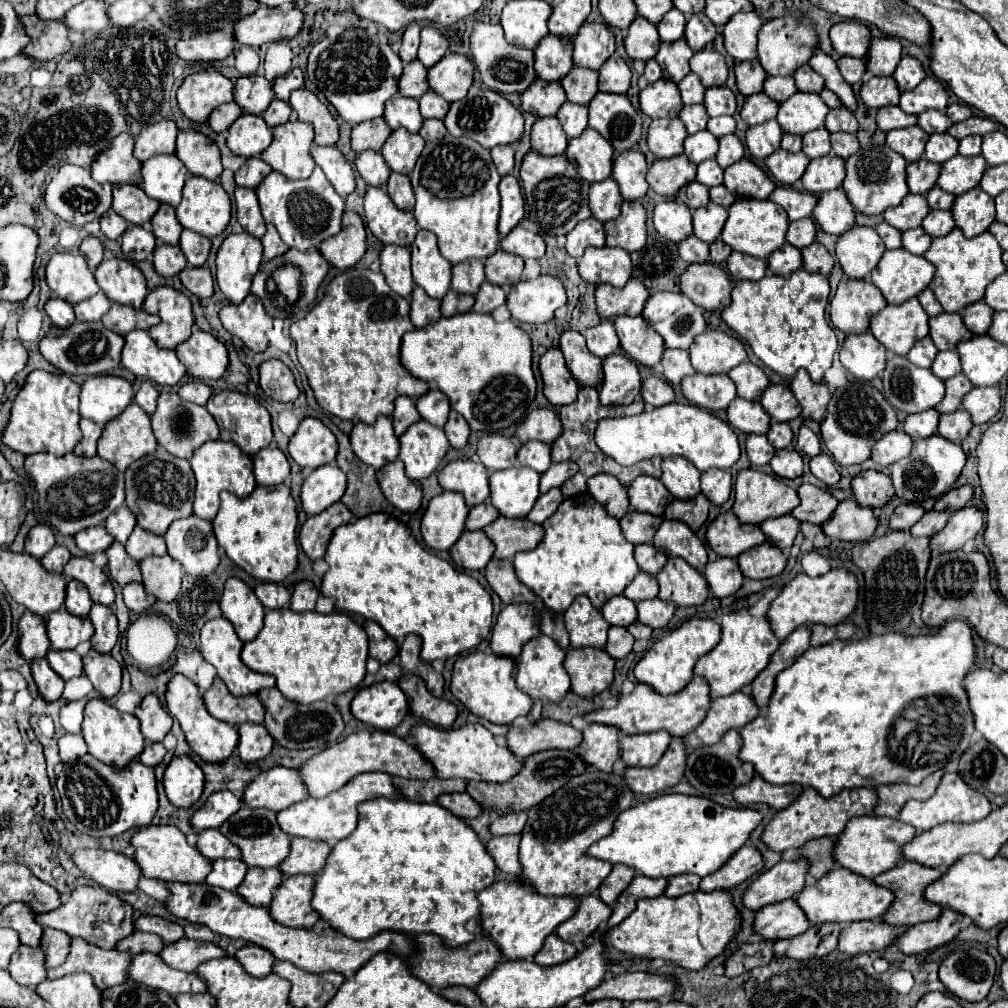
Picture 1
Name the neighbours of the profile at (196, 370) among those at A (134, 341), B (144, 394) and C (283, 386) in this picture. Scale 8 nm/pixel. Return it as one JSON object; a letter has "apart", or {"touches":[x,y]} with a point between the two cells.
{"A":{"touches":[180,361]},"B":"apart","C":"apart"}

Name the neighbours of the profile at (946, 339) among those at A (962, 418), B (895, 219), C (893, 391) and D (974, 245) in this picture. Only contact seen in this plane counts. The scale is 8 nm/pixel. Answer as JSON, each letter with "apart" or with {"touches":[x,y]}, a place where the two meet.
{"A":"apart","B":"apart","C":"apart","D":{"touches":[951,311]}}

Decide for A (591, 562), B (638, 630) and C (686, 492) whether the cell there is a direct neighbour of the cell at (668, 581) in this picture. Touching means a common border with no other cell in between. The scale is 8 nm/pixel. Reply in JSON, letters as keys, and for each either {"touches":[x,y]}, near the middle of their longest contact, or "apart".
{"A":"apart","B":"apart","C":"apart"}

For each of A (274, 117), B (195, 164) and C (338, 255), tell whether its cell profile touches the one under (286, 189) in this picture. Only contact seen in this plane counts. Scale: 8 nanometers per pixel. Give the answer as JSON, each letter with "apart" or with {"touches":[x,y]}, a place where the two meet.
{"A":"apart","B":"apart","C":{"touches":[335,233]}}

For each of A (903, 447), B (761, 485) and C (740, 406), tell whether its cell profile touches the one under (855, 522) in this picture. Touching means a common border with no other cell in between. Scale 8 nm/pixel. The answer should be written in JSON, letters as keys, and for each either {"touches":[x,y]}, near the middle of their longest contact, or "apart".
{"A":"apart","B":"apart","C":"apart"}

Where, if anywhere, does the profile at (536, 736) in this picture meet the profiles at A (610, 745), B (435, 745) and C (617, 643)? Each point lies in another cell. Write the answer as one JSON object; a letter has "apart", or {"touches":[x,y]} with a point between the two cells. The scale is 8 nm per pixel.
{"A":{"touches":[581,741]},"B":{"touches":[512,751]},"C":"apart"}

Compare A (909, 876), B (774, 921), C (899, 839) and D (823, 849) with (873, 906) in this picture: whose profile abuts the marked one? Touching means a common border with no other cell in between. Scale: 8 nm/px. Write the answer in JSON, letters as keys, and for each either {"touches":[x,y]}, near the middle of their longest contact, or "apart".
{"A":{"touches":[890,891]},"B":{"touches":[803,911]},"C":{"touches":[856,872]},"D":{"touches":[828,872]}}

